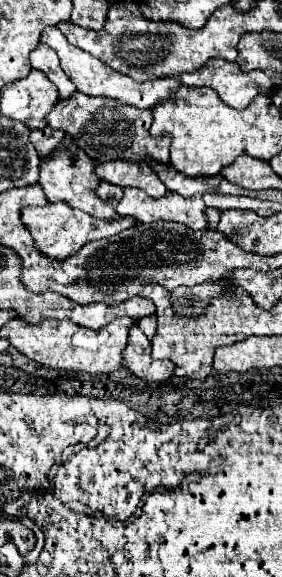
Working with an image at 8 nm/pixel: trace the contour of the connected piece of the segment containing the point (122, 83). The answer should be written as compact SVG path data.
M48 26L42 36L40 36L42 42L46 42L50 48L56 50L58 58L60 58L60 66L62 70L68 74L68 78L74 82L76 90L78 92L84 92L88 96L104 96L104 98L114 98L122 104L128 104L128 106L136 106L136 108L154 108L156 104L162 104L162 102L174 102L176 100L176 92L180 90L182 82L178 78L172 78L172 80L154 80L154 82L148 82L148 84L140 84L136 80L132 80L130 76L124 76L122 72L116 72L112 68L108 68L106 64L100 64L100 60L96 60L94 56L90 56L88 52L72 46L64 34L56 28L56 26Z

